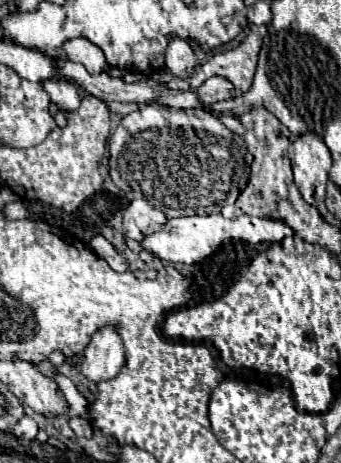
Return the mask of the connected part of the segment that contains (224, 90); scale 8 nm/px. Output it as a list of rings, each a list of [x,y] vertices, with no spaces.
[[[213,76],[197,88],[197,94],[199,94],[199,102],[205,108],[209,108],[211,104],[215,104],[219,100],[231,100],[235,96],[235,88],[225,78]]]

